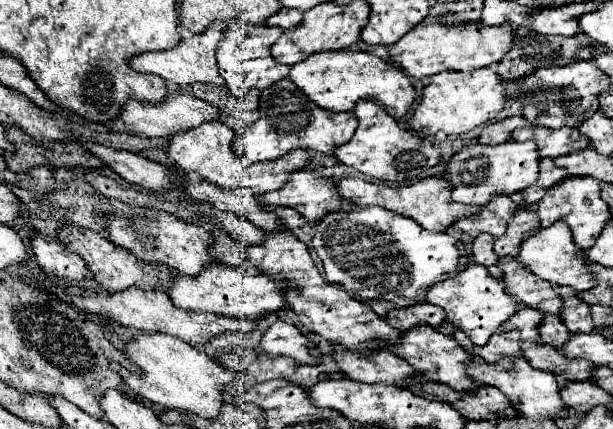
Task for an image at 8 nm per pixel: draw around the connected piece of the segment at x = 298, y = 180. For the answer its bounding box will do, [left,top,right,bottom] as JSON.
[259,170,353,222]

